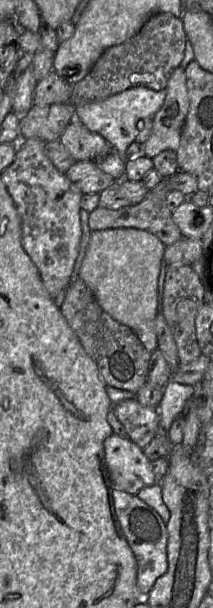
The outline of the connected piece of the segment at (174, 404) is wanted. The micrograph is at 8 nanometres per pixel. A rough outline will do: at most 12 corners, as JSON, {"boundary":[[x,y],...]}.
{"boundary":[[169,381],[158,406],[168,431],[181,415],[195,386]]}

